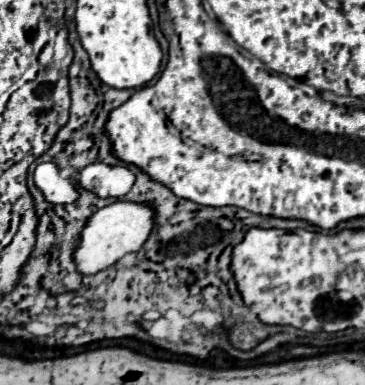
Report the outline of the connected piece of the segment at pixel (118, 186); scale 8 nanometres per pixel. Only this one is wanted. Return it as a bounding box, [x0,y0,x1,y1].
[80,163,136,197]

